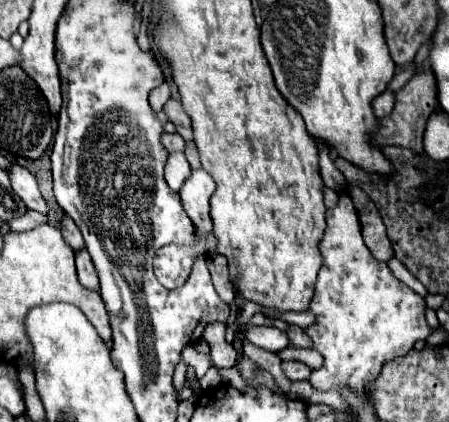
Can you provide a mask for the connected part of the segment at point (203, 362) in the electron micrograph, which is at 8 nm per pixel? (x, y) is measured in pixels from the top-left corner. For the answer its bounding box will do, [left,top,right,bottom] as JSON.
[182,344,212,380]

